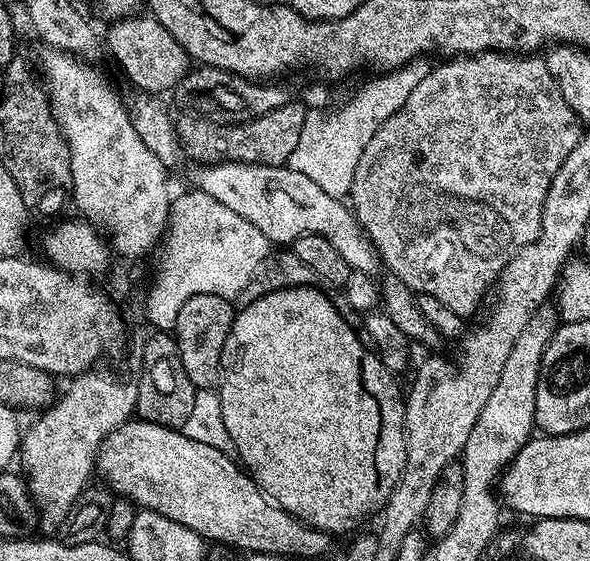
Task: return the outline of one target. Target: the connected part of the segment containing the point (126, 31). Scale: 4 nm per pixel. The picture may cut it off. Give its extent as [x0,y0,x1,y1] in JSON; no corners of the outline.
[104,16,192,96]

